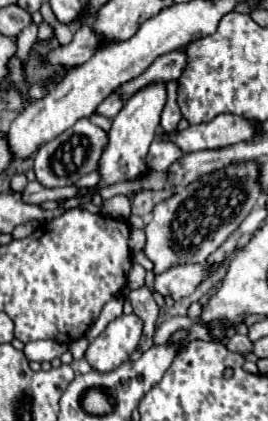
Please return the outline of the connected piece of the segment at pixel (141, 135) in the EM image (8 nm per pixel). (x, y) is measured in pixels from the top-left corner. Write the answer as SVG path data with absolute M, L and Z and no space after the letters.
M157 83L157 85L149 85L149 87L141 89L129 101L125 101L123 109L113 119L111 129L107 133L107 147L103 151L103 159L99 159L99 169L97 169L101 175L99 185L115 185L121 181L135 181L143 175L143 171L147 169L145 157L147 157L151 141L157 135L159 117L161 117L165 99L167 99L165 83Z

